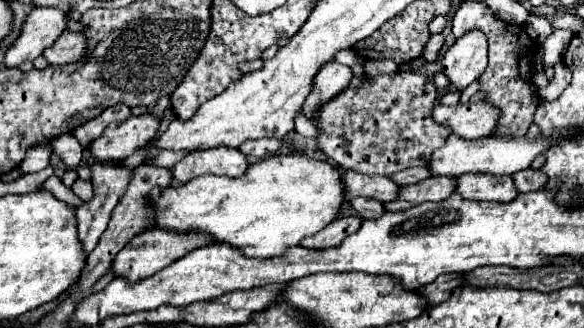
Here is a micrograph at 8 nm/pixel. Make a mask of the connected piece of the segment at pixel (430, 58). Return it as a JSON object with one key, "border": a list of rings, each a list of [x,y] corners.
{"border":[[[442,34],[430,38],[430,42],[428,42],[426,50],[424,50],[426,62],[434,62],[434,60],[438,58],[438,54],[440,54],[440,50],[442,50],[442,44],[444,44],[444,36],[442,36]]]}

